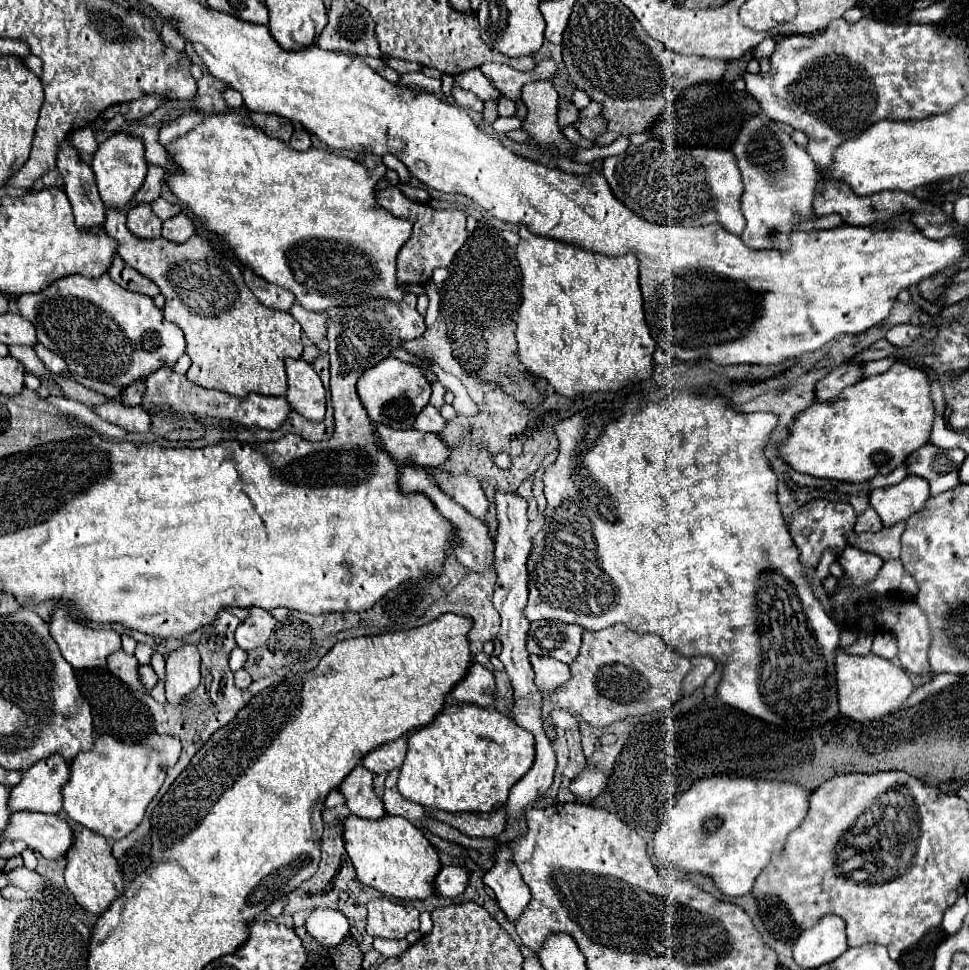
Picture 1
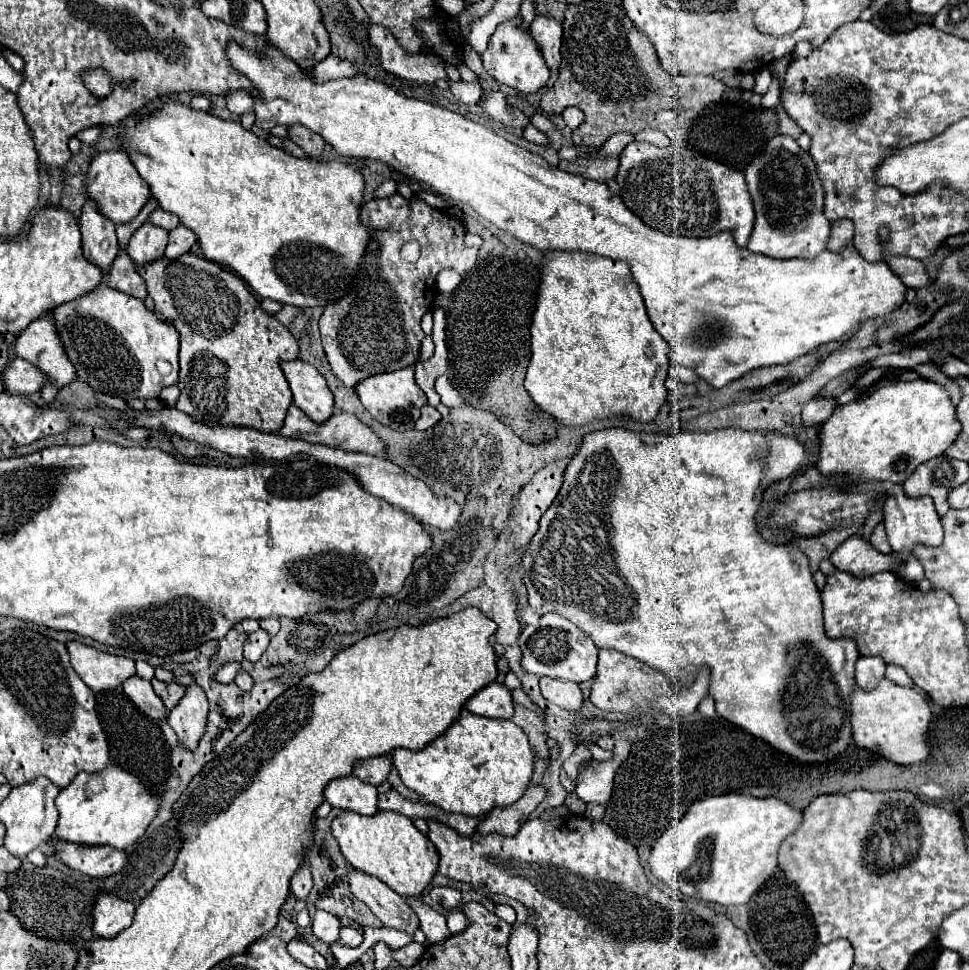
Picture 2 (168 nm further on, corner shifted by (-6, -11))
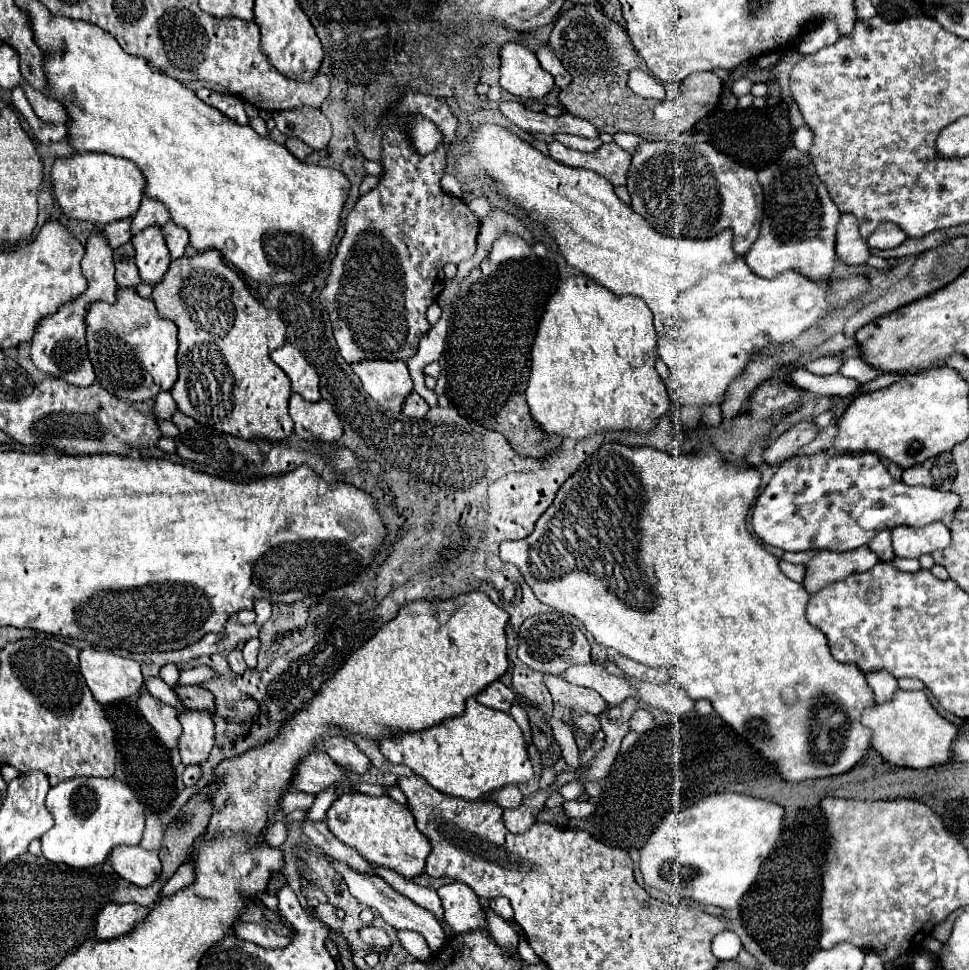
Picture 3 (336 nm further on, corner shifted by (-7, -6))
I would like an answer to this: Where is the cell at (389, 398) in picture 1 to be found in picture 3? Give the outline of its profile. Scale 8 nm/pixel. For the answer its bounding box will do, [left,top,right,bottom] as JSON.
[352,361,412,413]

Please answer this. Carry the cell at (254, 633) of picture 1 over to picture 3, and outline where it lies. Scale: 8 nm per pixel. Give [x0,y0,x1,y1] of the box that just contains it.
[242,639,260,669]

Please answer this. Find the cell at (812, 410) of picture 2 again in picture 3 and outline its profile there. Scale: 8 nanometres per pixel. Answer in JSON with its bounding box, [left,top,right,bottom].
[764,419,818,463]

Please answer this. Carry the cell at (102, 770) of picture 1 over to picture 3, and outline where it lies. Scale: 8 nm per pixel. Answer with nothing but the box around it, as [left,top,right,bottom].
[42,777,144,867]

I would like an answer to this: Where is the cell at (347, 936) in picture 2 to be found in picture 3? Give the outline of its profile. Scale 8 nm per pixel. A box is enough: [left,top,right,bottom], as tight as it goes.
[358,925,390,949]

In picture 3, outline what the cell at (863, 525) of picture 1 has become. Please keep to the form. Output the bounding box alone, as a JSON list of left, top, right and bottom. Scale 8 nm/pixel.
[868,529,894,561]

